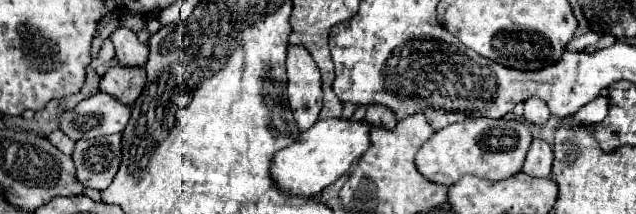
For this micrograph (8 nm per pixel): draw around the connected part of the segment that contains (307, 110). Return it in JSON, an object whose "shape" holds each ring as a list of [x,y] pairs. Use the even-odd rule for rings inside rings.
{"shape":[[[288,47],[288,103],[300,131],[310,129],[322,109],[320,69],[302,47]]]}

